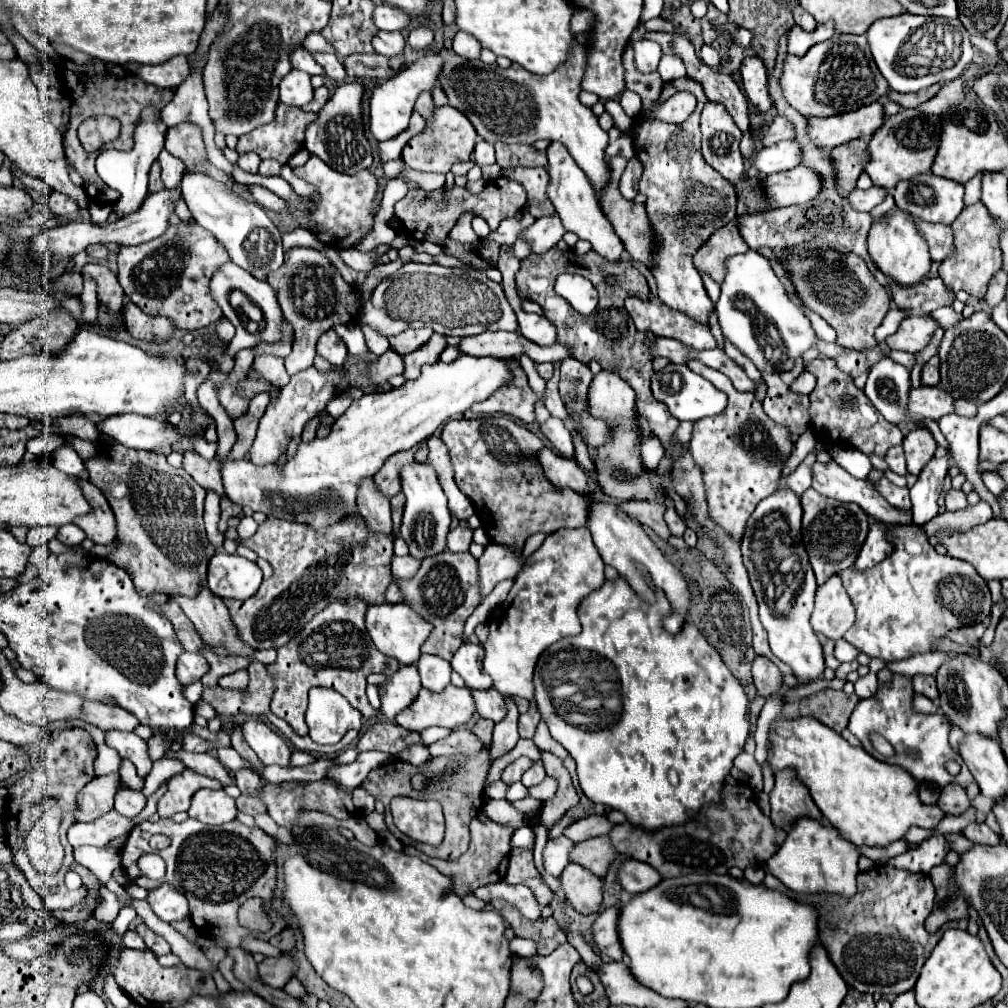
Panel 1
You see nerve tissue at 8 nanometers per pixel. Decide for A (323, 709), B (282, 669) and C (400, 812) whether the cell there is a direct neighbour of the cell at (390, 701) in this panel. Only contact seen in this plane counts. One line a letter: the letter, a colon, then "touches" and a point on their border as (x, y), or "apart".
A: apart
B: touches (394, 672)
C: apart

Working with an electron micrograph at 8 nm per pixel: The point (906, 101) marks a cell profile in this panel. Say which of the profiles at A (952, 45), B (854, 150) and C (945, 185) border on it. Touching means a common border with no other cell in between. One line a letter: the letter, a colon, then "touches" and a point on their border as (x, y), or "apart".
A: touches (916, 91)
B: apart
C: apart

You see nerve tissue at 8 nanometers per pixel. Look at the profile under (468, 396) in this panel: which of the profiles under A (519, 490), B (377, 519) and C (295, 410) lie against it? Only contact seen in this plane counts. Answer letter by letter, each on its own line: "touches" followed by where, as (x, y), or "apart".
A: touches (452, 417)
B: touches (357, 491)
C: touches (258, 464)

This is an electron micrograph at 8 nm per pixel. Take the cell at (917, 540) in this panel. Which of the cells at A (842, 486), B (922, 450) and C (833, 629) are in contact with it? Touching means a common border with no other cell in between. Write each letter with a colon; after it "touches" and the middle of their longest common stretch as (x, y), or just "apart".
A: touches (901, 524)
B: apart
C: touches (851, 602)

